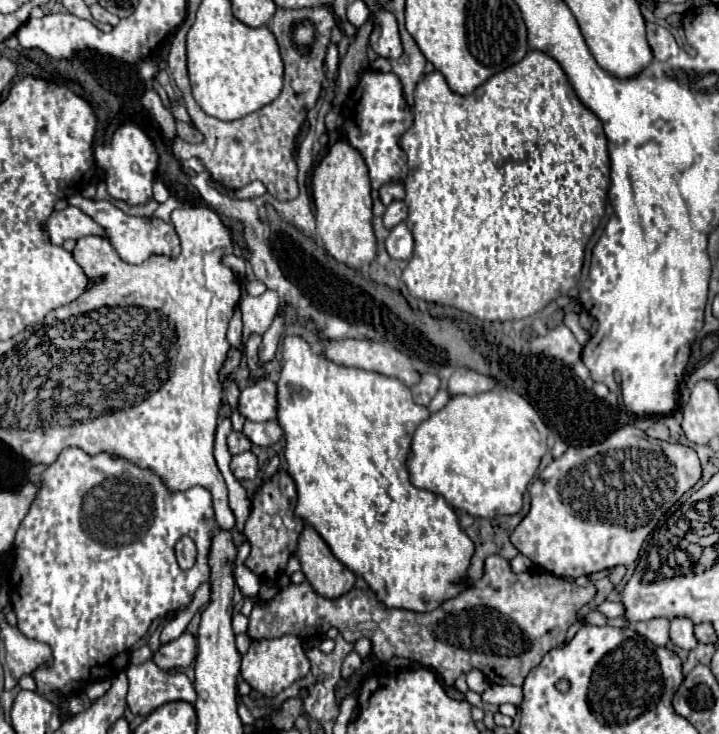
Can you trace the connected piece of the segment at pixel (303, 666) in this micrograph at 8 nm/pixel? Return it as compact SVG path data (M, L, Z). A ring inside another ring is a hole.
M282 636L276 640L252 640L250 650L242 656L242 678L266 698L274 698L286 690L294 680L300 680L310 672L310 662L302 650L302 642L296 636Z

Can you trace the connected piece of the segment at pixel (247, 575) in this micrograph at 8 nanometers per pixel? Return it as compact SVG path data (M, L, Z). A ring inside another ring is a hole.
M244 542L244 544L242 544L242 548L240 548L240 550L238 550L238 554L236 554L236 566L234 566L236 584L238 584L240 592L242 592L246 598L256 596L256 594L258 594L258 590L260 590L260 578L258 578L252 570L248 570L248 568L246 568L246 564L244 564L244 562L246 562L248 552L250 552L250 544L248 544L248 542Z

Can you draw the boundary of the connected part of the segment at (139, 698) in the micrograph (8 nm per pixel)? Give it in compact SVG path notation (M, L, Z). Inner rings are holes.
M152 660L140 666L130 664L126 676L130 680L126 702L132 714L146 716L166 702L182 700L192 704L196 700L196 692L186 674L160 670Z

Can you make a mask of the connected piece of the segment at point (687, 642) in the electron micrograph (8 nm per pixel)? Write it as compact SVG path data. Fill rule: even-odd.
M674 618L670 622L670 640L684 650L696 648L698 642L694 638L694 624L688 618Z

